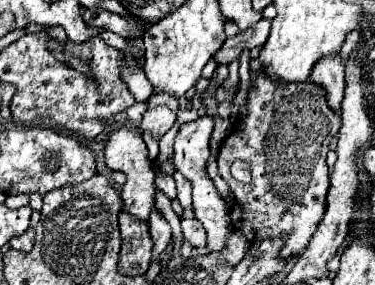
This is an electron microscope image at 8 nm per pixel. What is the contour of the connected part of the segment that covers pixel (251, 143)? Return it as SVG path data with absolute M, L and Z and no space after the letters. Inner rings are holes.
M256 73L250 91L248 91L248 103L246 103L246 119L240 119L238 125L234 125L232 133L224 139L220 153L218 153L218 171L222 179L230 185L234 193L234 201L238 205L232 205L230 215L234 229L246 233L246 239L256 245L262 239L270 239L276 235L288 235L286 247L282 249L282 255L296 255L302 249L306 249L310 237L316 231L316 225L320 217L326 211L326 193L328 193L328 145L332 137L338 133L342 121L338 113L328 105L326 91L308 81L302 83L286 83L286 81L274 81L266 73ZM242 159L252 169L252 181L240 183L230 175L230 165Z

